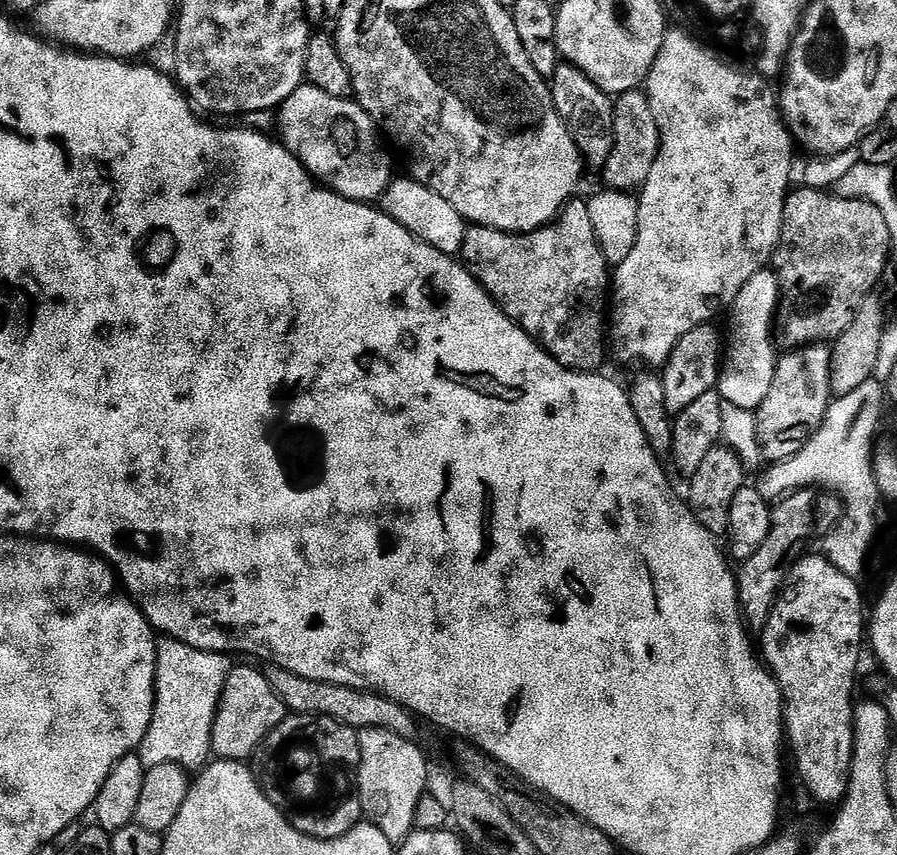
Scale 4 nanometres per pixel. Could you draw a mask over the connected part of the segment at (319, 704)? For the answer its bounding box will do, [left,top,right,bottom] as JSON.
[266,667,417,740]

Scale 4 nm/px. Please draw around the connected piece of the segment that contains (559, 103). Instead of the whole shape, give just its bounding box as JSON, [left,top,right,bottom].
[550,62,616,169]

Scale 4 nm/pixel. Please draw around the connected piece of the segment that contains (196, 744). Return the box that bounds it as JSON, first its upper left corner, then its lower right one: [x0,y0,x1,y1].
[138,640,234,770]

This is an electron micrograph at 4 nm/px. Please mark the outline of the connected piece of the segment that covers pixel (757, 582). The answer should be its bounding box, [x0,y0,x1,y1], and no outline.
[736,486,817,629]

